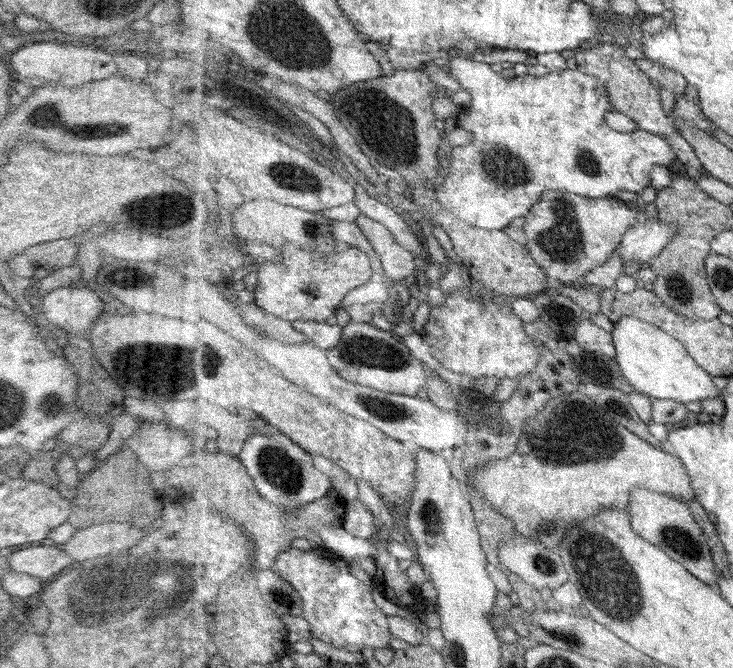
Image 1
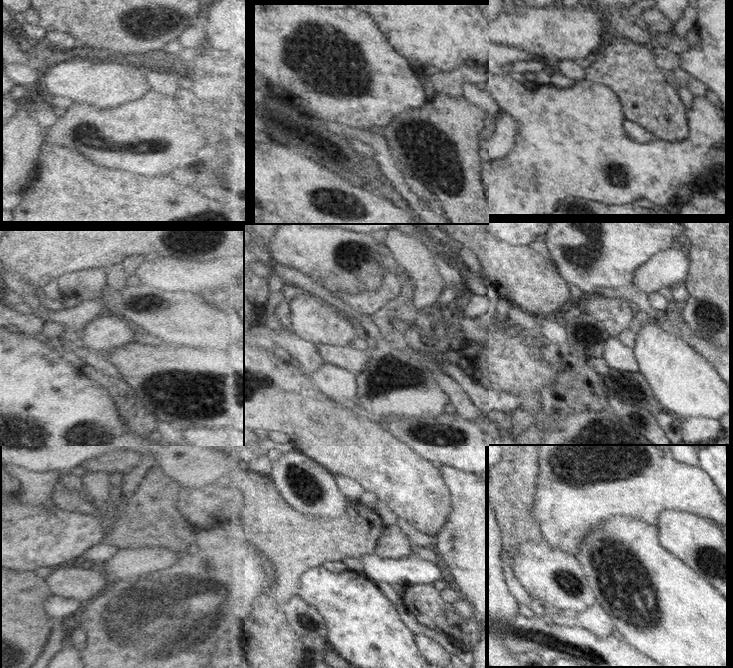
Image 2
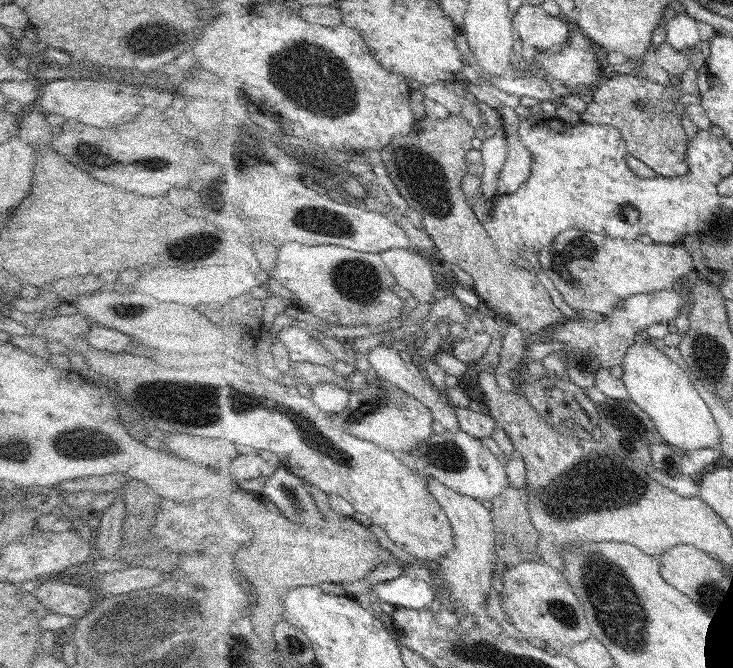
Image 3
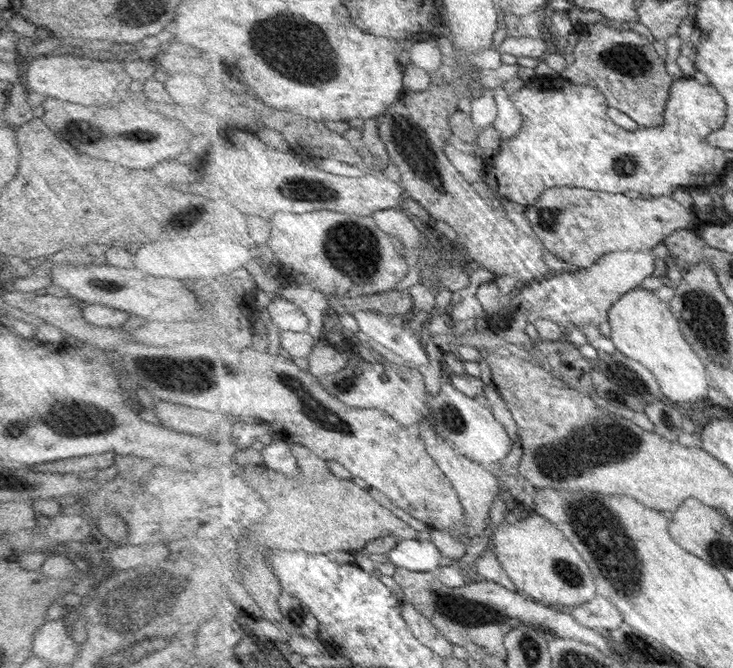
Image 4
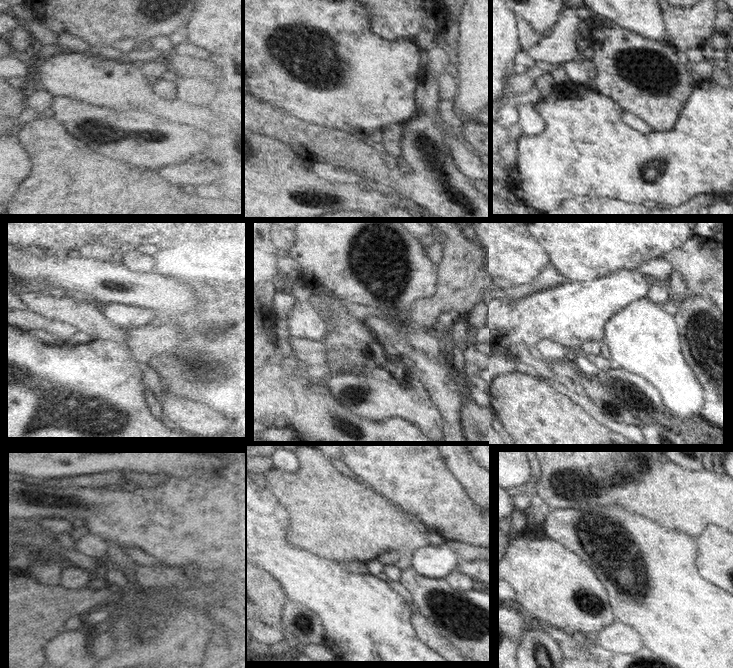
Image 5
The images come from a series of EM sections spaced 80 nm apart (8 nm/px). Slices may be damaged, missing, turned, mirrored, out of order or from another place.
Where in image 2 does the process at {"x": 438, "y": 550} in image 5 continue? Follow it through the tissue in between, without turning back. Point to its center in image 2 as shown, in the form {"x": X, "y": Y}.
{"x": 414, "y": 570}

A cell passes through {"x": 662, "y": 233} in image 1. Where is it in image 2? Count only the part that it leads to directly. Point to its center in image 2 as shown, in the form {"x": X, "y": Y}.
{"x": 669, "y": 269}

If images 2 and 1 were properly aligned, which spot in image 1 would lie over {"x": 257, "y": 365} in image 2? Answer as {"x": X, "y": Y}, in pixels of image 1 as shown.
{"x": 225, "y": 342}

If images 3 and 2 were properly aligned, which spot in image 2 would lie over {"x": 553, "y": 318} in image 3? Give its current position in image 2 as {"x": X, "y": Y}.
{"x": 555, "y": 290}

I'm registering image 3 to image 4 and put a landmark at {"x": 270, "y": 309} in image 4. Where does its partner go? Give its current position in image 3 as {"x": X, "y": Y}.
{"x": 277, "y": 340}

